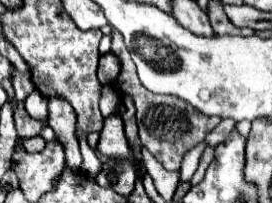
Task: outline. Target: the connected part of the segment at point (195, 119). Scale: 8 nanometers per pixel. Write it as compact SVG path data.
M112 31L112 53L120 59L120 75L116 79L116 87L130 95L136 107L136 119L138 119L138 131L140 131L140 141L142 145L168 169L168 171L178 171L182 157L186 151L190 151L194 145L202 143L204 137L220 123L218 117L206 117L198 113L192 105L186 105L186 101L178 97L168 97L168 95L156 95L150 93L142 83L138 81L134 61L130 57L130 51L126 49L122 35L118 31Z

